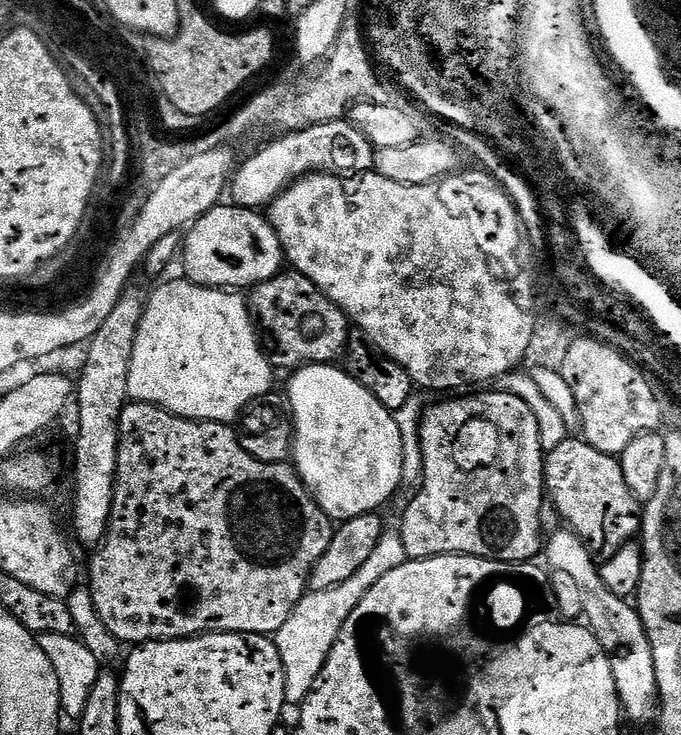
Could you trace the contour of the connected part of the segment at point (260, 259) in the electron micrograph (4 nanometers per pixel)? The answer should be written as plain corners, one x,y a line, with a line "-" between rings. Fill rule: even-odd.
235,206
214,207
214,216
222,218
224,232
214,236
214,240
206,240
208,246
212,242
214,250
228,250
228,260
220,268
206,268
204,287
221,290
248,290
257,284
280,275
286,264
284,249
280,247
280,239
267,219
260,217
259,211
251,208

